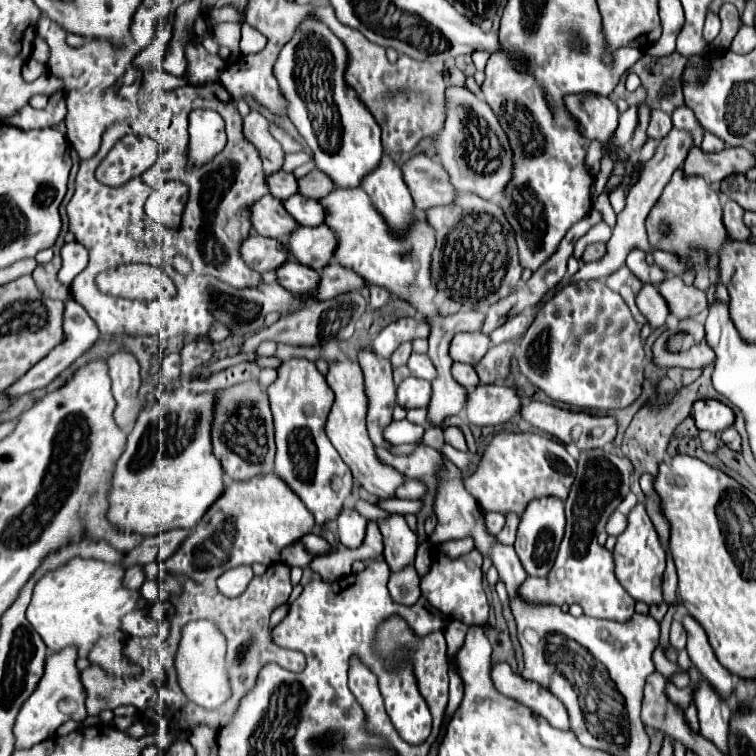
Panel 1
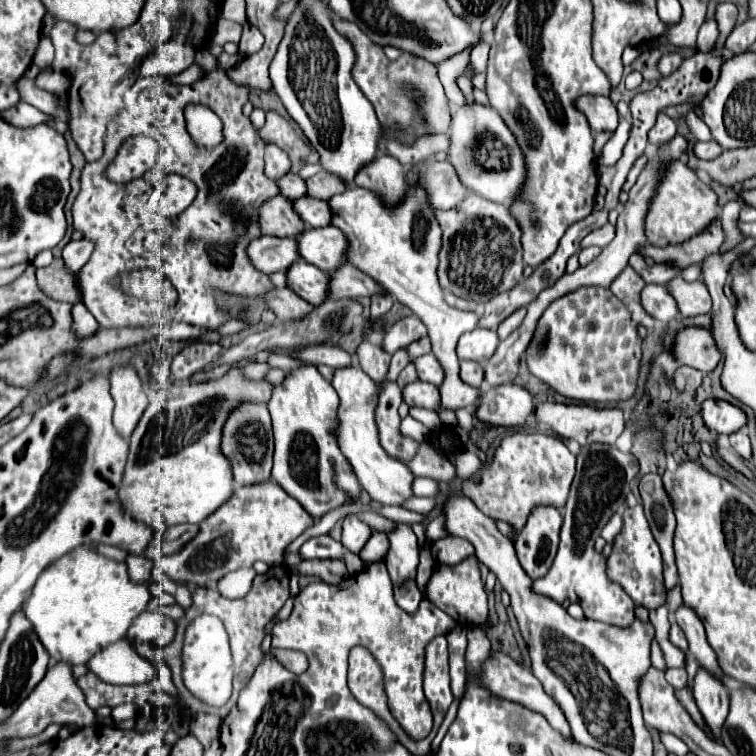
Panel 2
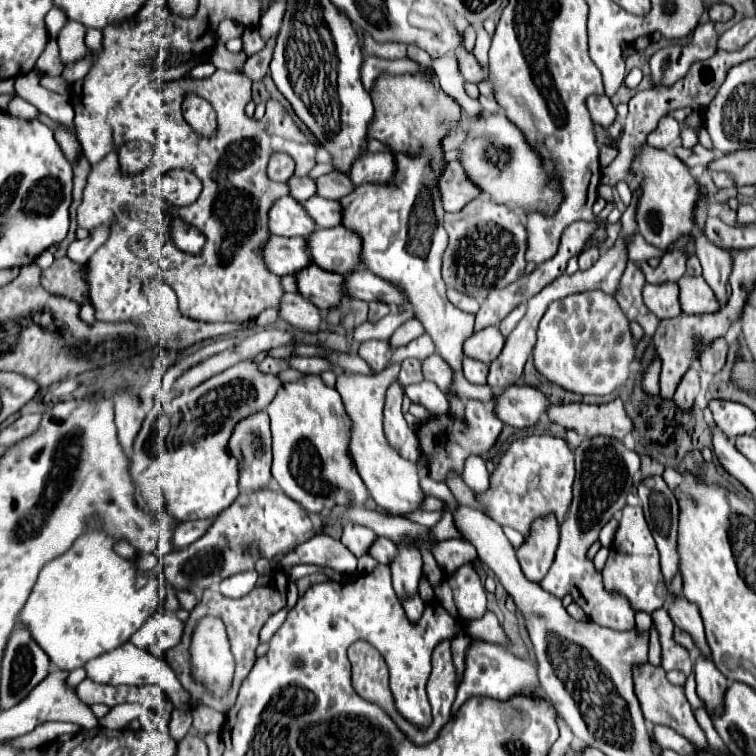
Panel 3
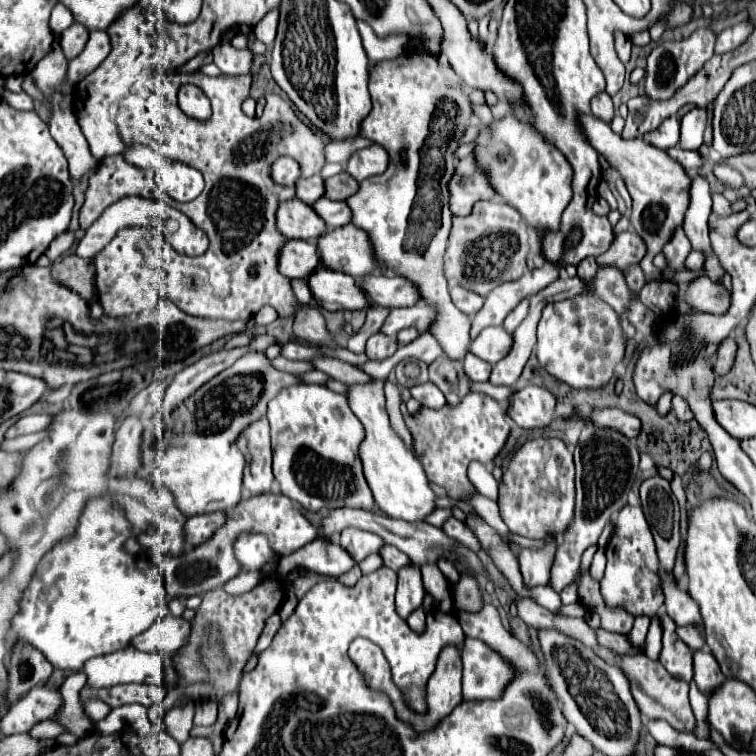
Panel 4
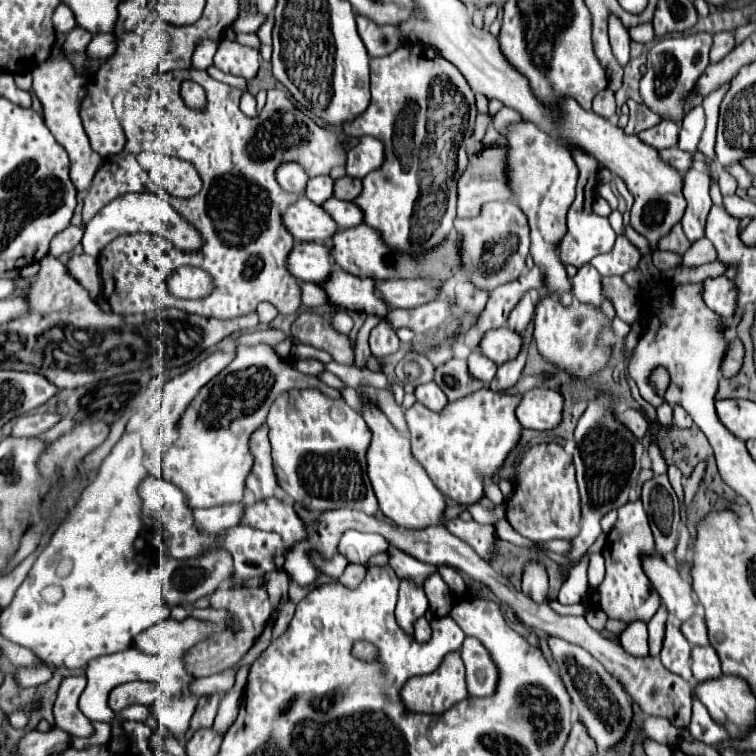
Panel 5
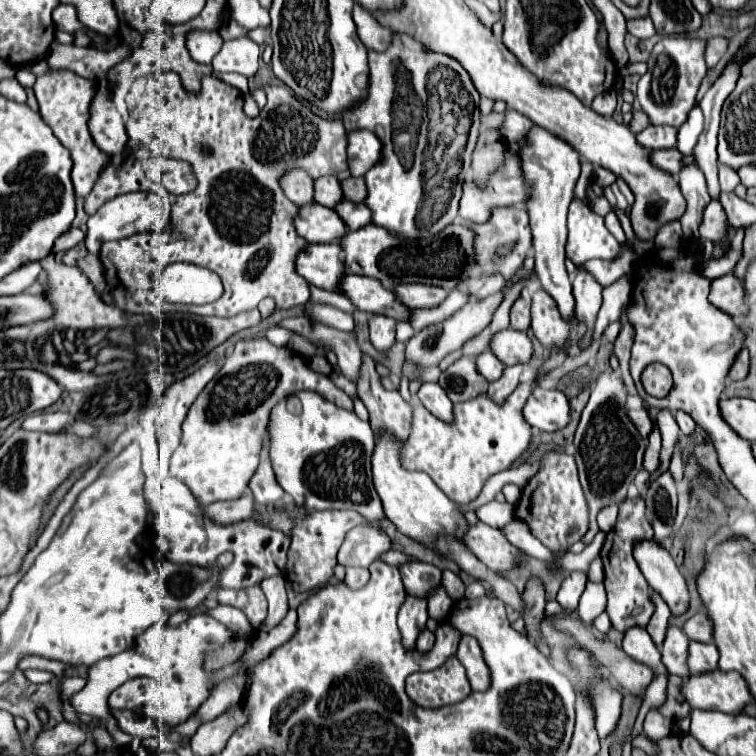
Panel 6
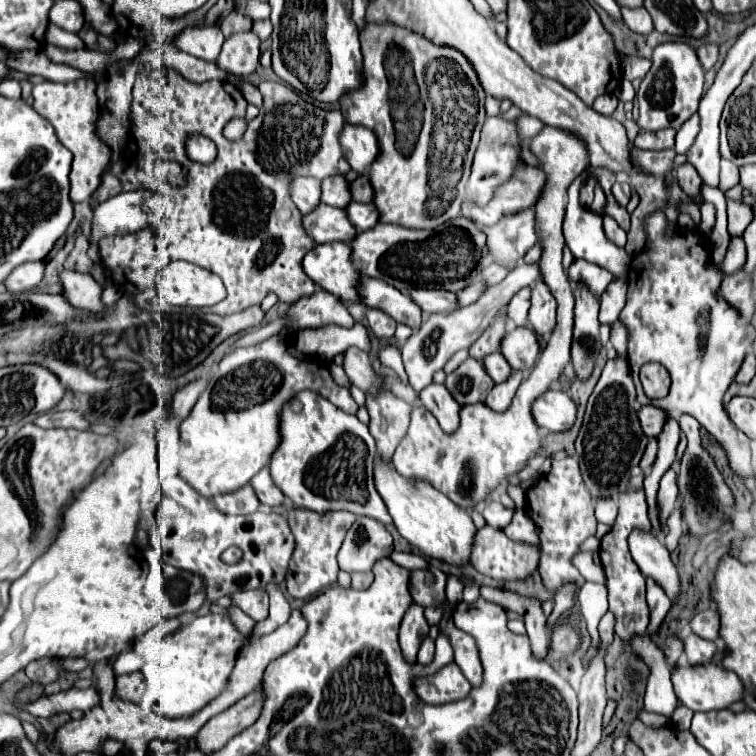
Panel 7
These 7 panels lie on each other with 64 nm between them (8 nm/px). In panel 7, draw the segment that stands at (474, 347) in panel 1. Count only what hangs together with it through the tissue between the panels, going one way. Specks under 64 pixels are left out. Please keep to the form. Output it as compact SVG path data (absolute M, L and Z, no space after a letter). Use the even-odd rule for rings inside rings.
M528 326L514 328L502 340L502 354L514 370L530 370L540 354L540 340Z

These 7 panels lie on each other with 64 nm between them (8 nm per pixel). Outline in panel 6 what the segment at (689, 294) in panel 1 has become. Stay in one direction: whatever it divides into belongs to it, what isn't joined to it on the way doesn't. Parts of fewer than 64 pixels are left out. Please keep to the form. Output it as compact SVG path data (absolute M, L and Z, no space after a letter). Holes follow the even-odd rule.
M726 274L726 276L712 280L708 298L716 308L728 312L736 320L742 320L748 314L748 306L744 300L746 298L744 282L736 278L734 274Z

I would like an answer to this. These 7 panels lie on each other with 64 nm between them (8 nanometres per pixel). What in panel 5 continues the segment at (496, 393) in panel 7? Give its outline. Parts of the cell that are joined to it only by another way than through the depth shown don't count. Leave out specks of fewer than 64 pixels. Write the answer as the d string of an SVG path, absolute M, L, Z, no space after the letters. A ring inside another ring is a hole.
M532 322L528 326L528 330L524 332L524 346L522 346L522 352L516 360L510 360L506 364L502 364L498 368L498 374L494 376L494 380L490 382L490 390L492 392L504 392L504 390L510 390L512 386L516 386L522 370L524 370L524 362L526 362L526 350L530 346L530 340L532 340Z

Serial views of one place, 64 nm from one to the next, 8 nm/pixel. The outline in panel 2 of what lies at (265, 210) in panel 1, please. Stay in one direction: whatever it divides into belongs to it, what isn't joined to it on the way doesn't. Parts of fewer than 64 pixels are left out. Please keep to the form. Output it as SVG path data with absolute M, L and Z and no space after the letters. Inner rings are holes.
M276 196L268 200L260 208L260 222L262 232L270 236L282 236L282 238L296 238L300 232L304 232L304 220L296 216L292 208L292 200L286 196Z

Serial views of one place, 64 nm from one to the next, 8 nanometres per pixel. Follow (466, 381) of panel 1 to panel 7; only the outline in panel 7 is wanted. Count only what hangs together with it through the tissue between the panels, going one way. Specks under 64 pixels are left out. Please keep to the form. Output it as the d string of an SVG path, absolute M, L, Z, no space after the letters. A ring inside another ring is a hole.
M500 352L486 356L484 366L486 366L486 372L492 376L494 382L504 382L512 374L512 366L504 360L504 356L500 356Z

